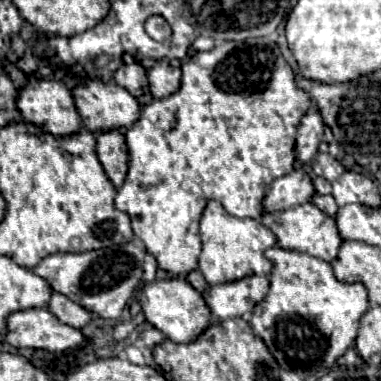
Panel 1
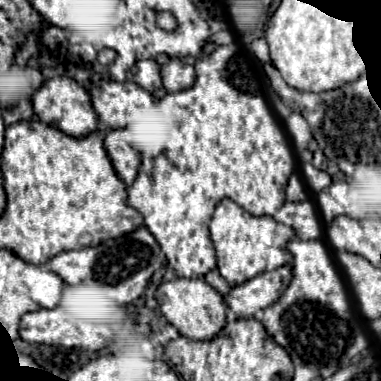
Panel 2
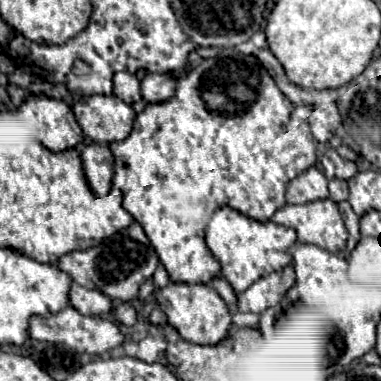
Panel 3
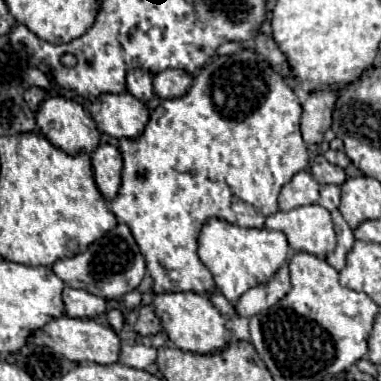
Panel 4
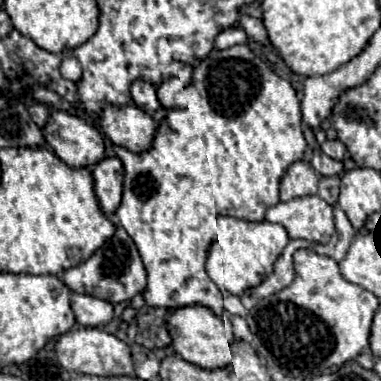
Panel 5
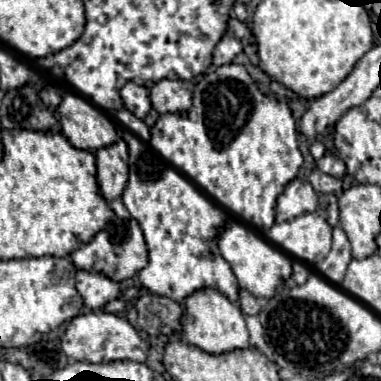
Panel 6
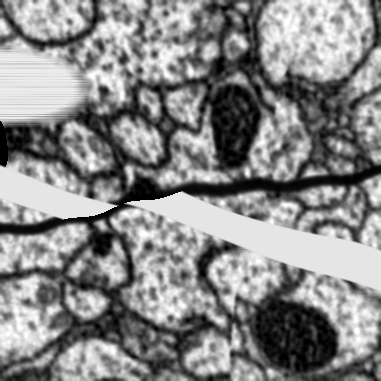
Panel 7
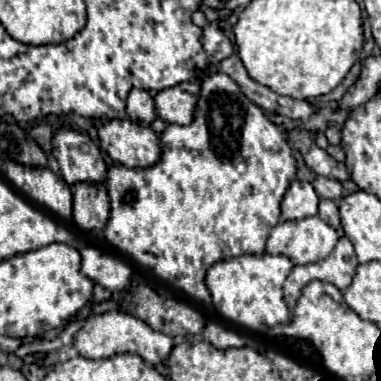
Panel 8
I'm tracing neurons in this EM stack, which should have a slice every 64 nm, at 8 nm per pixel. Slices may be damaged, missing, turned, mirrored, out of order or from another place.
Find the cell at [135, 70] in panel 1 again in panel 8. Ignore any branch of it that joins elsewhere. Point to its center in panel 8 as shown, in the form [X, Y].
[140, 107]

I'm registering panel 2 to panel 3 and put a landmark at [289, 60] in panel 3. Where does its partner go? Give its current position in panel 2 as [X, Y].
[284, 63]

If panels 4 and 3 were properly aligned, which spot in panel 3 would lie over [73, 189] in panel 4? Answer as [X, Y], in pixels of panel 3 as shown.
[62, 194]

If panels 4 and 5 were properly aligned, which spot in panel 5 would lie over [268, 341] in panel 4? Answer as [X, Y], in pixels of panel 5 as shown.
[265, 332]

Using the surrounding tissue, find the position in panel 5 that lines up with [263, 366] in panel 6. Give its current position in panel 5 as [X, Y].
[251, 369]

